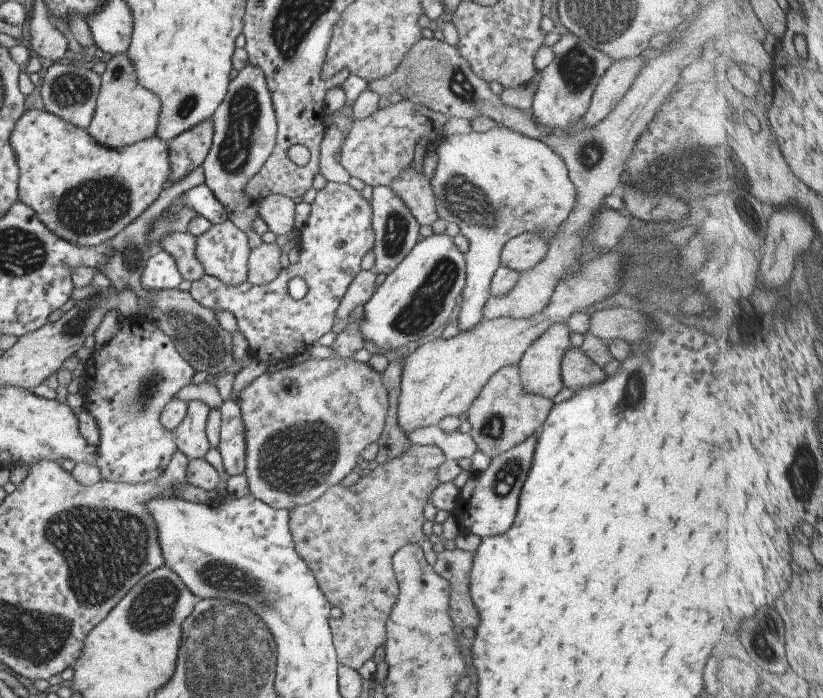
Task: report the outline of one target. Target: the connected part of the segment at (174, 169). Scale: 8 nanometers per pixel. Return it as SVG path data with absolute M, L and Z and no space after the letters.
M207 119L167 141L167 158L170 158L171 170L167 170L169 178L165 186L171 186L205 160L211 148L211 126L213 120Z

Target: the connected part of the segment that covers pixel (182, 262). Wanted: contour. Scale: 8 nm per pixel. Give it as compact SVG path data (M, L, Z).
M173 232L159 240L161 251L174 257L174 261L183 280L197 281L203 275L203 266L195 258L195 236L189 233Z

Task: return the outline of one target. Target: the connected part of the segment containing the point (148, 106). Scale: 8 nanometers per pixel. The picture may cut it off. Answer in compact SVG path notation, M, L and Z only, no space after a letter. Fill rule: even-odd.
M127 53L117 54L105 63L105 71L100 76L100 87L93 116L87 128L84 129L91 136L91 140L95 140L99 146L119 150L154 135L159 108L161 108L161 102L157 96L139 86Z

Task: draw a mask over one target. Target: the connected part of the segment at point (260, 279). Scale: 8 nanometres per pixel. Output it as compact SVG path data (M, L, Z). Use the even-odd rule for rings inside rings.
M259 242L257 248L250 250L246 262L246 281L251 286L263 286L271 282L281 270L281 248L277 244Z

